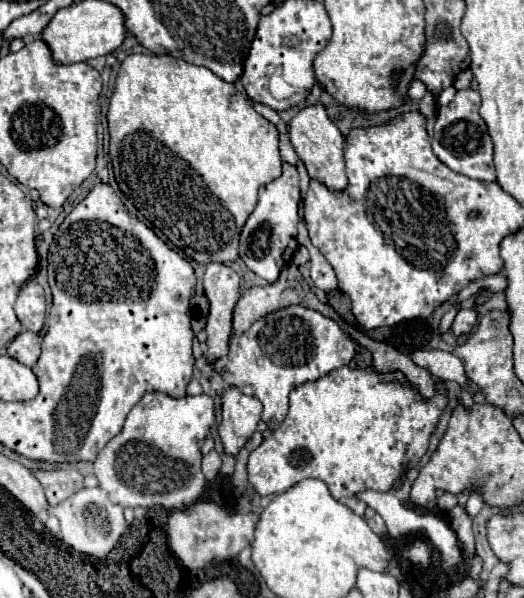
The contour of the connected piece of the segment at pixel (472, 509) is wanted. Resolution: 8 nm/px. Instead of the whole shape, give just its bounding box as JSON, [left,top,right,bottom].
[467,490,483,516]

